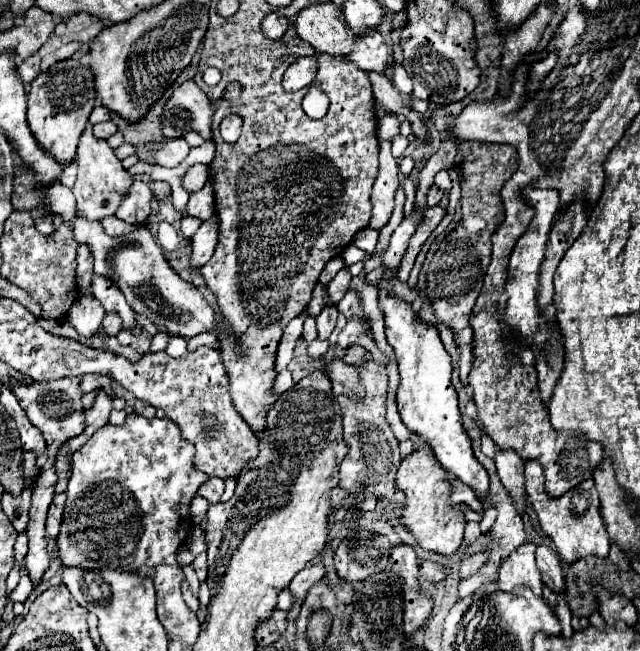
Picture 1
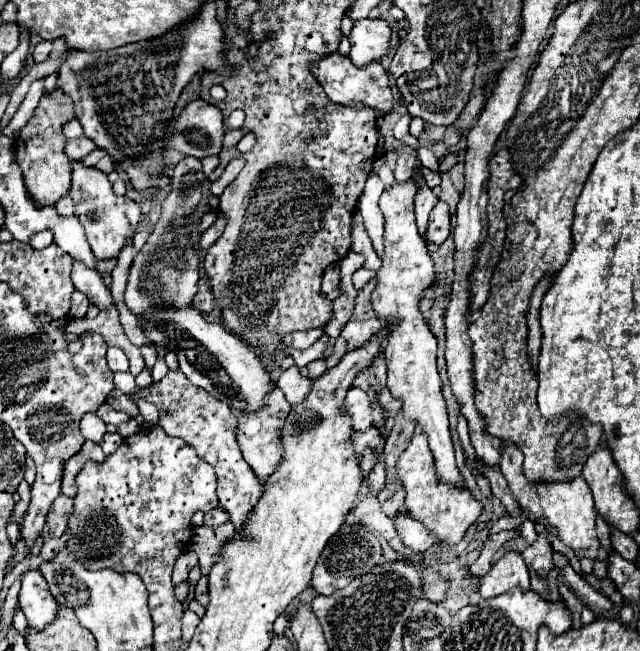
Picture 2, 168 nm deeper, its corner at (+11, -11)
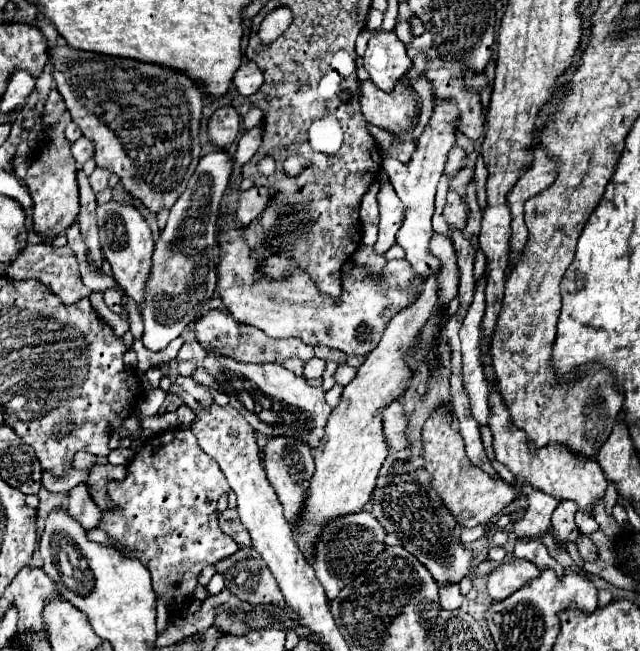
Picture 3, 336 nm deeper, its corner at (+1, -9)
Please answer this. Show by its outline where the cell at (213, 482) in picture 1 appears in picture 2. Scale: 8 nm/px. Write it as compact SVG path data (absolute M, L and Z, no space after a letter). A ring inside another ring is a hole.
M213 509L213 511L209 511L207 515L205 515L205 525L207 527L219 527L219 525L223 525L223 523L227 523L229 521L229 513L225 513L223 509Z

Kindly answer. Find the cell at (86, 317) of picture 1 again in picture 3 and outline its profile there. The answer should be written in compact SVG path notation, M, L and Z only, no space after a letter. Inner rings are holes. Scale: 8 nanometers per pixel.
M109 289L109 291L103 293L103 299L105 299L107 307L109 307L113 313L121 313L121 311L123 311L121 297L123 297L123 293L121 293L119 289Z

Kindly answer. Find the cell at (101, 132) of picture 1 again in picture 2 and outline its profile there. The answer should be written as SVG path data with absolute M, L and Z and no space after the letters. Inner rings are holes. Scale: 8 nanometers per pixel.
M77 137L77 139L69 139L65 145L65 153L71 161L79 161L81 157L85 157L87 153L91 153L95 149L95 143L87 137Z

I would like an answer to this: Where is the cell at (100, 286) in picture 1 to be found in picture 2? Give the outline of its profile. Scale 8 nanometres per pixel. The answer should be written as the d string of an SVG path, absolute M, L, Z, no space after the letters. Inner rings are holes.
M73 261L71 281L73 281L75 289L83 291L89 297L89 301L93 305L97 305L99 309L105 309L105 307L111 305L111 293L103 285L101 275L95 269L85 267L85 263L81 263L81 261Z

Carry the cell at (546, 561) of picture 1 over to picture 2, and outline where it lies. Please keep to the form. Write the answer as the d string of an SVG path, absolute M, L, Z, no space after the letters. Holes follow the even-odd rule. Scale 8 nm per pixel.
M539 533L539 537L521 553L527 567L537 571L541 577L547 577L547 573L553 567L553 547L547 533Z

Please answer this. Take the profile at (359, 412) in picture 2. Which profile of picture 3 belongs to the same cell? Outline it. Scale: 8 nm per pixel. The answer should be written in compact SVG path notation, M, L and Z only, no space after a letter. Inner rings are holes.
M393 401L383 409L383 435L389 451L401 451L407 447L407 417L401 403Z

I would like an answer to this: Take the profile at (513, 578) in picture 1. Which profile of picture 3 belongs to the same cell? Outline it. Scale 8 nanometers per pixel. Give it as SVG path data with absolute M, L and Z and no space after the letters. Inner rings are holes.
M515 559L513 563L505 563L499 569L493 569L487 577L487 593L493 601L501 601L527 585L529 581L537 579L541 571L525 559Z

